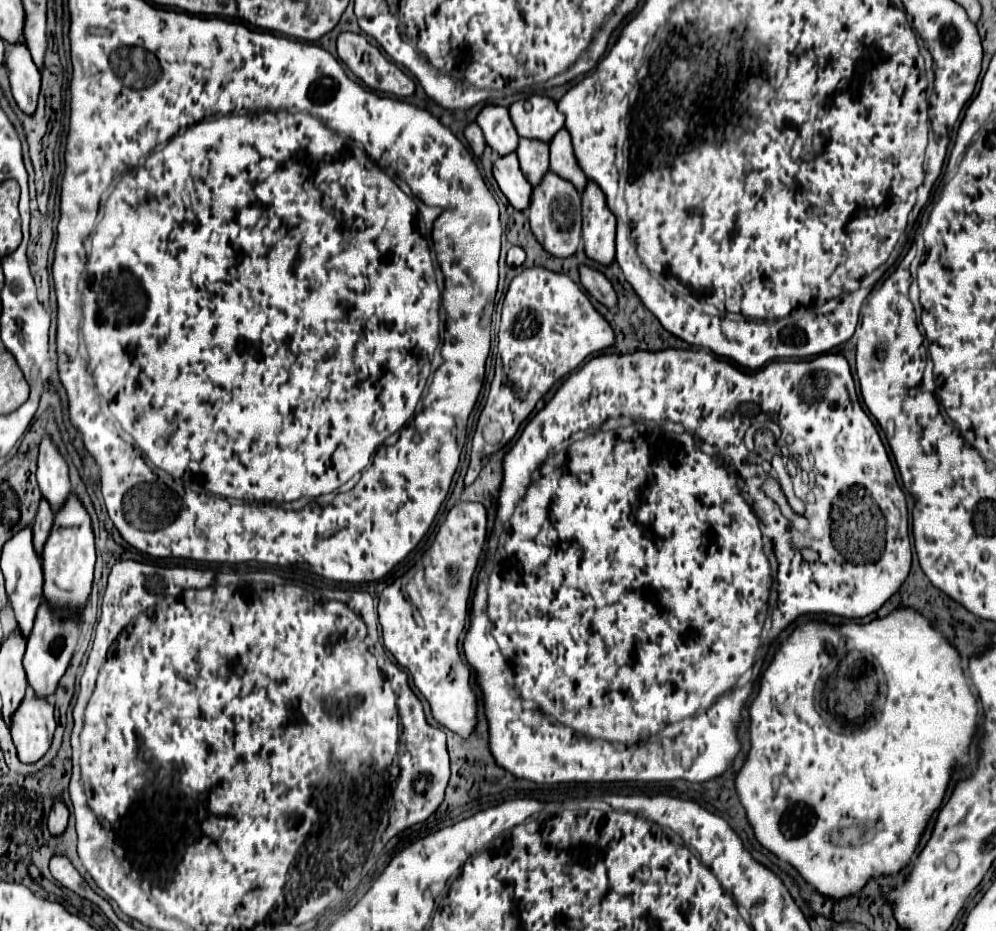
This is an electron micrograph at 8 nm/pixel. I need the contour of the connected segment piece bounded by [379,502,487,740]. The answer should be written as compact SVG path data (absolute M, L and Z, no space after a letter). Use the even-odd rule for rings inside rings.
M459 502L455 504L445 522L441 524L431 548L427 550L427 556L421 558L421 562L413 568L413 576L409 578L405 592L401 578L389 584L381 596L379 596L379 620L383 626L383 644L385 648L395 656L397 664L407 670L411 676L415 688L425 696L425 700L431 706L433 718L439 722L439 726L447 728L449 732L457 734L459 738L467 740L475 728L477 728L477 694L471 684L471 670L459 656L459 636L467 622L467 604L471 594L471 580L473 572L477 568L483 544L487 538L487 510L479 502ZM413 608L419 612L423 626L417 624Z

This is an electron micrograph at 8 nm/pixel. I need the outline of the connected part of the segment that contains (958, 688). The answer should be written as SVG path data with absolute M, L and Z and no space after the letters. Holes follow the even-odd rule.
M895 608L885 618L877 618L877 620L871 620L869 624L861 624L861 626L853 624L853 622L829 626L827 620L809 620L809 622L797 626L779 644L771 664L767 666L767 670L763 672L763 676L759 680L759 692L749 706L749 752L745 756L741 770L735 776L735 790L737 790L741 806L745 808L747 822L751 824L757 842L765 850L773 852L779 860L791 864L799 872L799 876L807 884L811 884L823 898L839 902L841 898L849 898L849 896L857 894L859 890L863 890L869 880L873 880L877 876L895 876L901 868L905 868L909 864L933 812L943 802L943 796L951 784L953 770L959 764L963 764L963 760L969 754L969 746L973 742L973 736L977 734L977 726L979 726L979 708L977 708L977 700L975 700L975 696L967 684L967 676L961 668L959 652L923 614L915 612L913 608L901 608L901 610ZM845 650L867 650L869 654L873 654L879 660L879 664L885 672L885 680L887 680L887 700L885 700L881 718L877 720L875 726L861 730L861 732L855 732L855 734L832 732L832 720L823 720L818 713L816 703L822 702L818 700L823 700L823 697L814 697L817 683L821 680L827 664L831 662L833 656L837 656Z

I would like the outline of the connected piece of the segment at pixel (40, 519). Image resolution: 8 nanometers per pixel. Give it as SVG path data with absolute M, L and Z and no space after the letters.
M41 502L39 512L35 516L35 522L33 522L33 548L35 548L35 552L39 556L43 552L45 540L49 538L51 526L53 526L53 510L51 510L51 506L47 506L45 502Z

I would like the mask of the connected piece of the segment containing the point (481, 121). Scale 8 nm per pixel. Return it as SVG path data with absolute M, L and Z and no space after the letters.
M485 106L477 116L477 124L485 134L487 144L497 156L507 156L517 150L519 134L509 118L509 110L503 106Z

